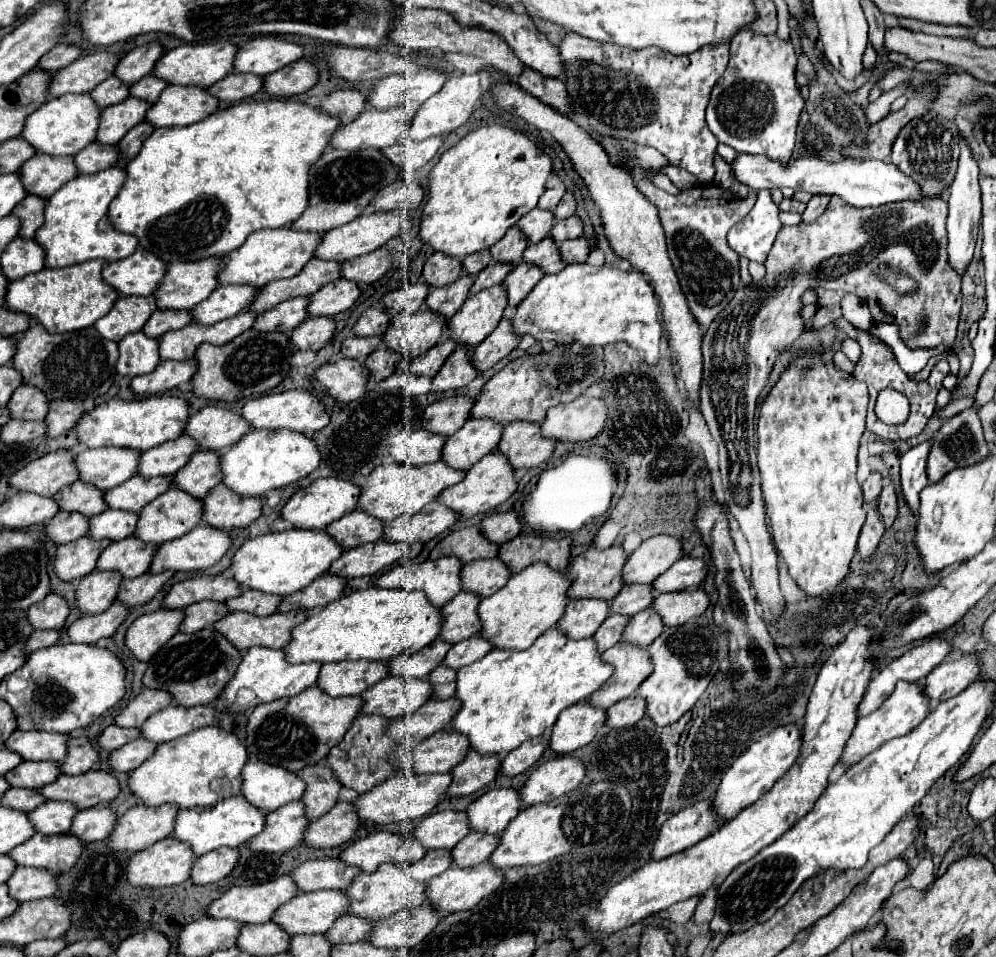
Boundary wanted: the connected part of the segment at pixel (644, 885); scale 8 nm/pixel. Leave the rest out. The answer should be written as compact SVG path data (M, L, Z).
M872 626L854 628L822 664L822 670L810 694L808 712L804 716L804 742L798 762L760 800L756 800L756 804L744 808L740 816L728 820L728 824L724 824L708 838L664 860L648 862L622 882L614 884L600 900L598 910L590 910L588 918L584 920L586 928L618 932L642 918L648 918L650 914L670 908L676 902L688 900L692 896L702 896L710 888L718 888L736 866L752 860L752 856L778 840L812 810L828 786L828 774L840 760L848 736L852 736L852 728L858 720L860 700L864 698L864 690L868 688L876 670L878 658L872 654L872 636Z

